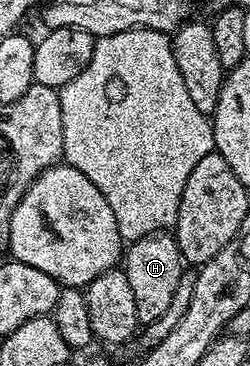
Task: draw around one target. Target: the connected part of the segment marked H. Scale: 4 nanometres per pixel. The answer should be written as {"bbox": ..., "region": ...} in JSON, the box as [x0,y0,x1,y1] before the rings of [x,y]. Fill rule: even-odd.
{"bbox":[122,230,186,325],"region":[[[161,230],[153,235],[143,236],[141,240],[131,241],[123,253],[122,267],[126,278],[130,278],[134,306],[138,306],[138,325],[152,324],[162,318],[174,298],[174,290],[178,290],[178,282],[186,275],[184,257],[180,254],[175,235]]]}

